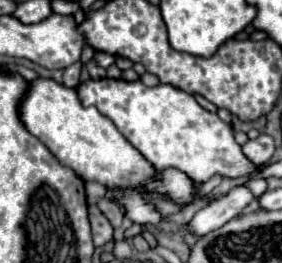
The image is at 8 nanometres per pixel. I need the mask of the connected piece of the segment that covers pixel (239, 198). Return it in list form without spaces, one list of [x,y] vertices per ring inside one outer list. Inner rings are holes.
[[[237,186],[237,188],[229,190],[229,194],[225,194],[223,198],[201,208],[191,218],[189,232],[193,236],[205,236],[205,234],[221,228],[223,224],[227,224],[231,218],[239,216],[251,202],[253,202],[253,194],[247,188]]]

